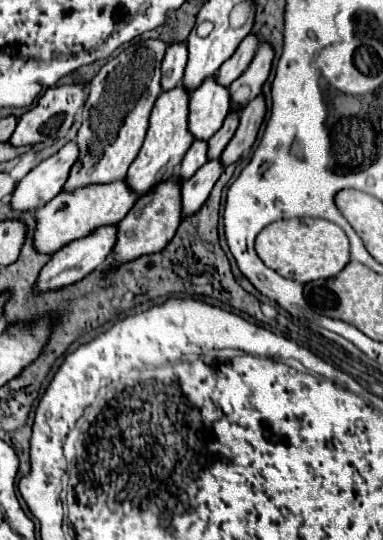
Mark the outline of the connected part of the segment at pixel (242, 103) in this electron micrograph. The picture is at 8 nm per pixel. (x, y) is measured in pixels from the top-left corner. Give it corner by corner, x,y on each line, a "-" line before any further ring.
261,44
249,68
229,86
231,96
231,110
245,108
253,98
259,96
263,82
269,76
273,60
273,48
269,44

